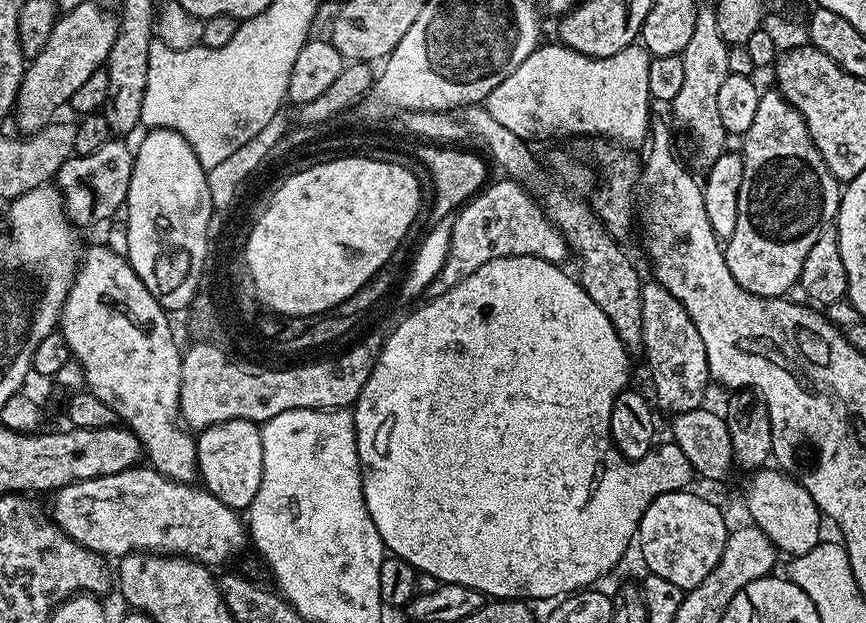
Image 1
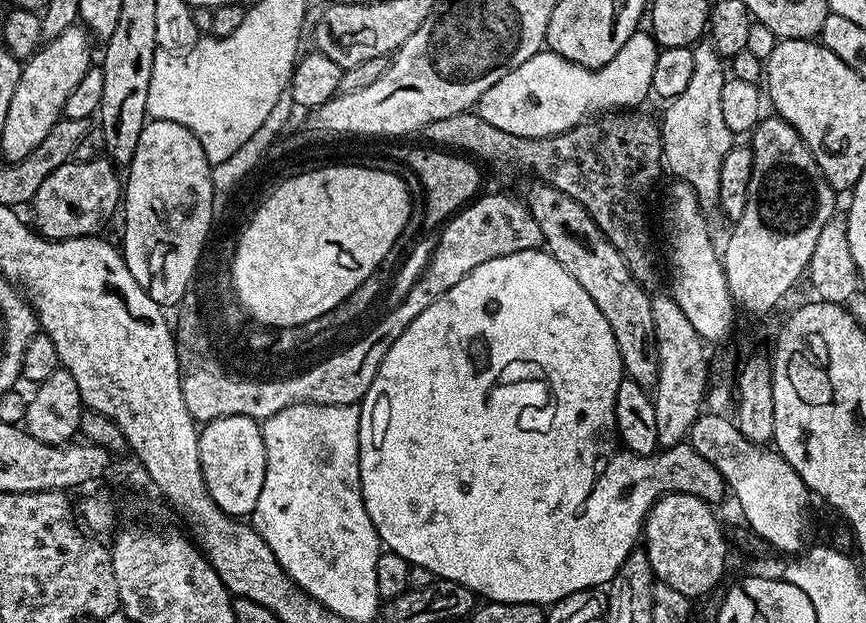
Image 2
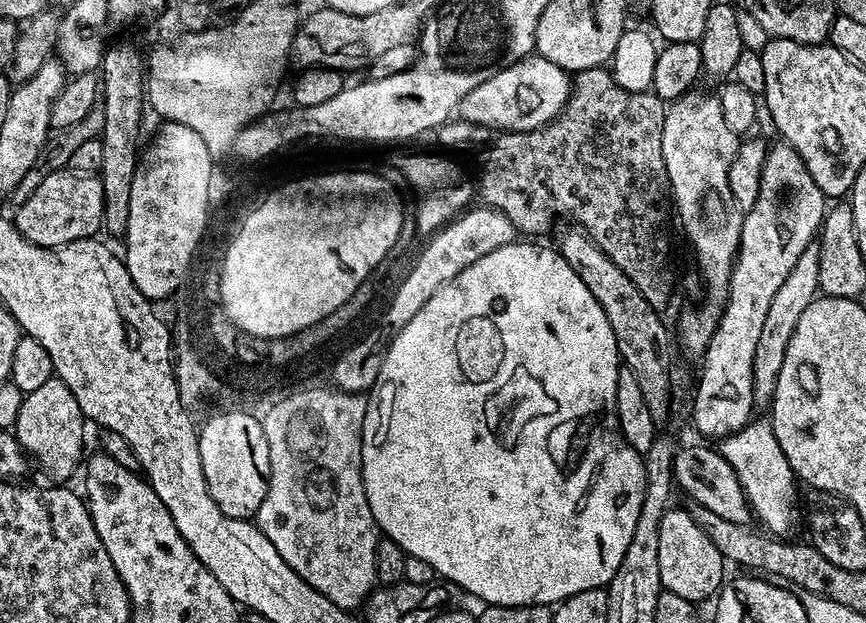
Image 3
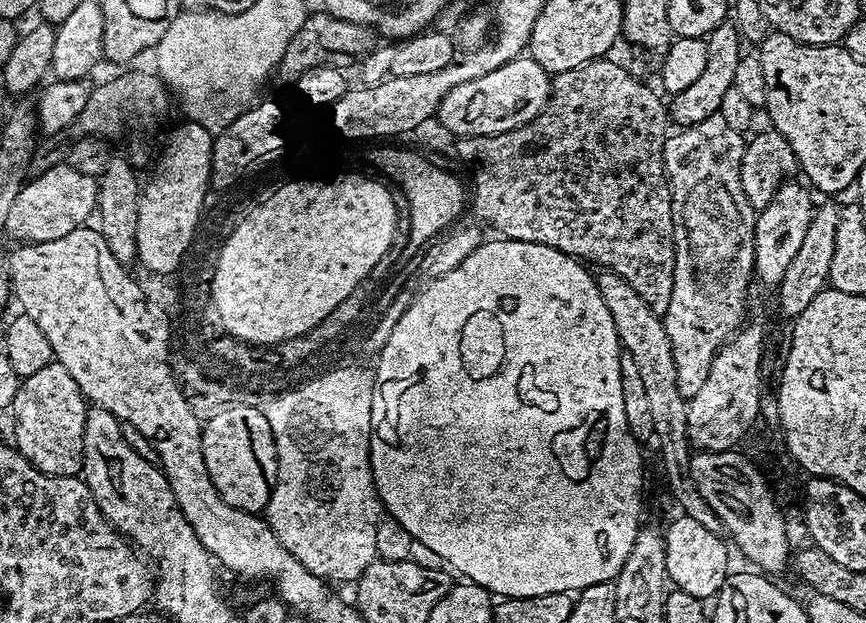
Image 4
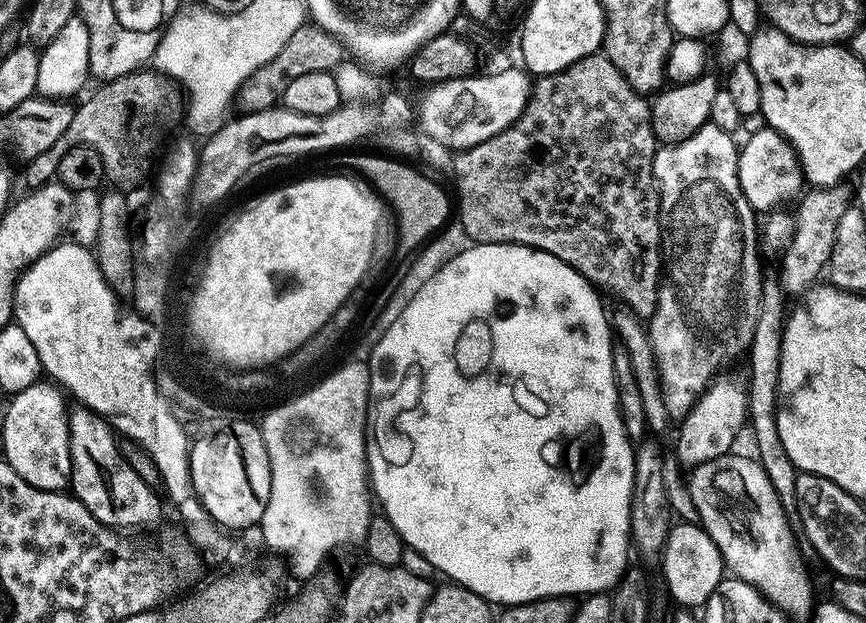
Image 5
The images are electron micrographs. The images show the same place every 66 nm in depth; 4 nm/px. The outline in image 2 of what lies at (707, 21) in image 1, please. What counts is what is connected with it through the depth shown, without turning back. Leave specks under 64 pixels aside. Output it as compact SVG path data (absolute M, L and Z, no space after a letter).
M700 42L692 48L694 75L682 94L667 101L662 119L663 163L681 184L694 182L697 202L704 210L715 209L720 203L720 175L726 154L734 147L734 133L722 119L722 86L726 64L711 43Z

